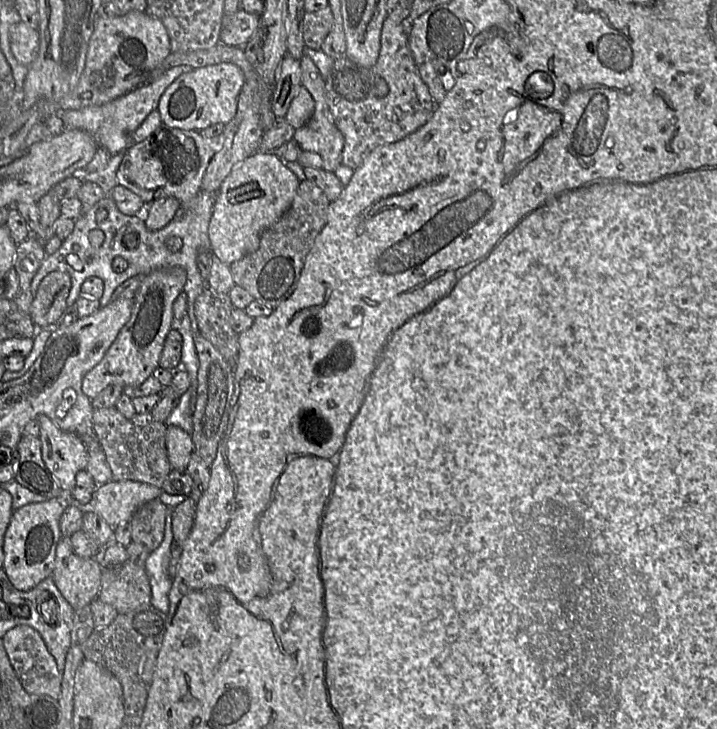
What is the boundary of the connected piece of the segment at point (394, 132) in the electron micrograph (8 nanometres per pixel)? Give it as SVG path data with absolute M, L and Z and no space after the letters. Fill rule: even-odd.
M388 16L381 30L379 57L373 66L363 67L343 56L334 60L328 75L323 77L330 113L345 138L341 163L343 166L357 169L372 150L415 132L434 112L436 105L419 75L409 48L410 28L411 25L404 28L402 23L396 23ZM377 77L385 79L389 86L388 94L383 97L376 95Z

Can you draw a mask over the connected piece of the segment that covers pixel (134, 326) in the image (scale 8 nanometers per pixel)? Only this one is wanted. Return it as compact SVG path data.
M181 267L162 268L145 275L135 294L129 321L121 329L103 359L83 377L82 391L89 399L95 399L110 385L140 385L160 367L164 343L172 329L173 306L182 293L186 280L187 273Z

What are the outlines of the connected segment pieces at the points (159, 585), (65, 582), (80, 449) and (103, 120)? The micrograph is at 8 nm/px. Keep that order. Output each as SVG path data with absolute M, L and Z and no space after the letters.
M169 510L166 518L164 538L144 563L144 569L149 577L151 586L151 605L165 614L169 608L168 595L172 585L169 572L172 540L171 510Z
M62 527L61 533L51 577L61 595L77 610L89 606L99 596L103 569L93 558L78 557L73 552L71 537L64 535Z
M39 415L36 421L40 427L43 461L56 477L63 494L68 494L75 486L76 474L86 469L87 449L76 434L61 430L47 416Z
M187 65L175 66L165 70L158 78L147 81L127 94L98 106L88 106L78 110L65 110L62 119L65 128L76 128L90 133L98 145L103 146L111 155L127 150L132 144L132 134L145 118L157 109L164 91L180 75L192 71Z

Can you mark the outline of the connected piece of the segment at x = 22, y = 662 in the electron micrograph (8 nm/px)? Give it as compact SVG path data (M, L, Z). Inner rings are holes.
M18 625L10 629L2 641L10 664L23 688L30 694L48 695L58 699L61 694L62 672L39 632L30 626Z

